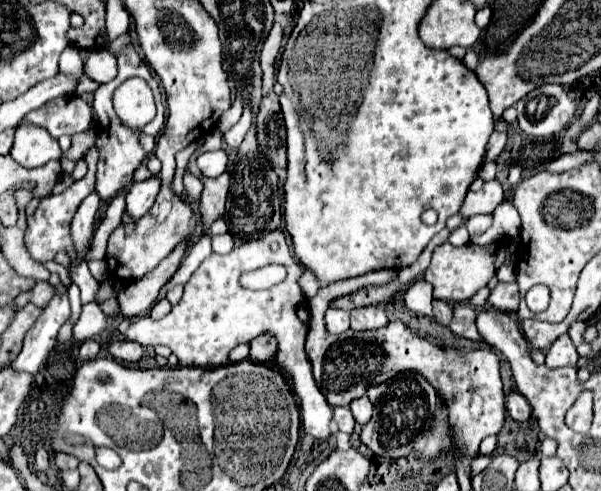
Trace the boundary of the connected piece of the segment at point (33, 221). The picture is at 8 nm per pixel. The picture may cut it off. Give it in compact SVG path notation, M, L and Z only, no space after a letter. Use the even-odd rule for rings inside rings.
M93 146L87 151L85 155L87 162L87 173L80 182L74 182L68 190L64 190L62 194L50 194L46 198L40 200L36 212L28 218L28 230L26 230L26 246L28 246L28 252L30 256L36 260L36 262L50 262L54 260L54 256L58 252L66 252L70 256L70 260L74 262L76 260L76 248L72 244L72 236L70 236L70 222L72 222L72 216L78 208L78 202L82 202L82 198L86 198L86 194L95 191L96 182L96 170L99 160L99 151L97 147Z

